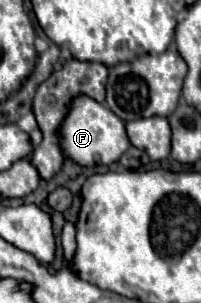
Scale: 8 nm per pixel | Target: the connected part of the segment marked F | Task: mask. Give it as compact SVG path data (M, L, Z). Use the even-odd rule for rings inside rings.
M75 96L69 102L69 112L61 122L61 150L67 158L71 158L83 168L109 166L117 162L129 146L131 142L125 134L123 120L117 118L105 104L99 104L89 96Z

